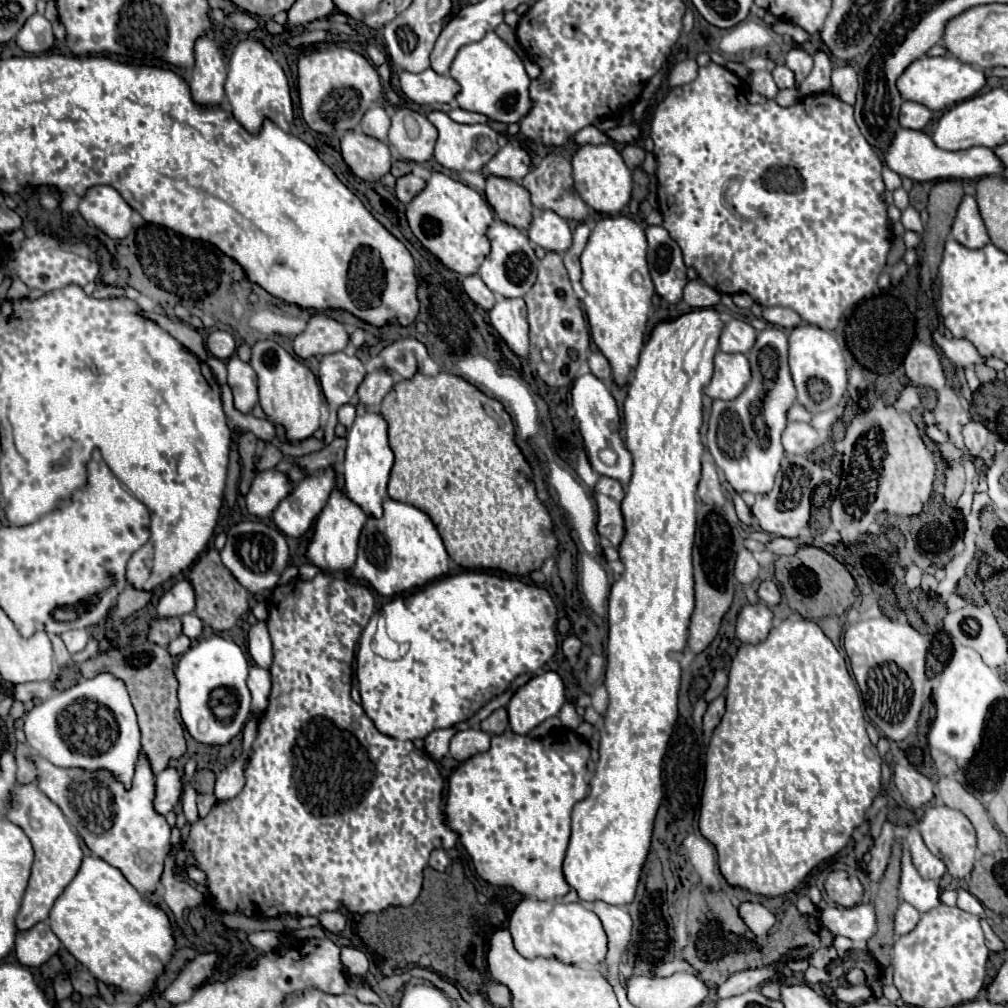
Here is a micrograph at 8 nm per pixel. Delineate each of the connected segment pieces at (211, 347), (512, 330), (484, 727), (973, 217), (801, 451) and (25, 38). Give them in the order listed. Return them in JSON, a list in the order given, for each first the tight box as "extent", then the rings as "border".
[{"extent":[205,329,237,361],"border":[[[221,329],[209,333],[209,337],[207,337],[207,341],[205,341],[205,347],[207,347],[207,351],[209,351],[213,357],[217,357],[217,359],[221,359],[221,361],[227,361],[227,359],[235,353],[235,349],[237,349],[237,347],[235,347],[235,339],[231,337],[231,333],[221,331]]]},{"extent":[489,299,529,357],"border":[[[499,299],[489,311],[493,329],[503,337],[509,349],[517,357],[529,355],[529,325],[525,321],[525,301],[523,299]]]},{"extent":[481,709,509,735],"border":[[[497,709],[487,719],[481,721],[481,731],[489,733],[489,735],[503,733],[507,727],[509,727],[509,721],[507,721],[507,711],[505,709]]]},{"extent":[951,195,989,249],"border":[[[973,195],[963,197],[957,217],[953,221],[953,227],[951,227],[951,235],[955,237],[957,243],[969,249],[981,249],[989,243],[989,235],[987,235],[987,229],[983,225],[983,219],[977,209],[977,201]]]},{"extent":[781,423,817,455],"border":[[[789,423],[781,433],[787,455],[805,455],[817,447],[817,431],[809,423]]]},{"extent":[17,13,55,53],"border":[[[39,13],[29,17],[29,21],[23,25],[23,29],[17,35],[17,45],[25,53],[45,53],[53,47],[53,43],[55,35],[51,31],[51,23]]]}]

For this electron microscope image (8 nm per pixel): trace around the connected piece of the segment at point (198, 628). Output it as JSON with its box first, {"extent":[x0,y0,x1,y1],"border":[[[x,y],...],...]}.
{"extent":[181,613,203,639],"border":[[[195,613],[183,615],[181,621],[183,621],[183,633],[185,633],[189,639],[197,639],[197,637],[203,633],[203,621],[201,621]]]}

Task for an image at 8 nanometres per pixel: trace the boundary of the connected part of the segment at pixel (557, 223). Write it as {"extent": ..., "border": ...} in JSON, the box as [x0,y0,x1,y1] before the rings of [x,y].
{"extent":[527,211,573,253],"border":[[[537,211],[527,235],[535,245],[555,253],[567,251],[573,241],[569,223],[553,211]]]}

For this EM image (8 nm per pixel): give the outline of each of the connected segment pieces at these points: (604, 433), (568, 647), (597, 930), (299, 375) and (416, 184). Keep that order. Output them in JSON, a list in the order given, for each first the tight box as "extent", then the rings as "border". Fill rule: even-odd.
[{"extent":[571,373,631,487],"border":[[[587,373],[587,375],[581,375],[581,377],[577,377],[573,381],[571,399],[573,399],[575,417],[579,419],[579,429],[581,429],[581,435],[583,435],[585,449],[587,449],[587,455],[589,455],[589,461],[591,461],[593,471],[597,471],[599,475],[617,479],[623,487],[627,487],[627,483],[631,479],[631,453],[625,449],[623,439],[619,435],[619,409],[617,409],[617,403],[613,399],[611,391],[593,373]],[[601,449],[613,449],[617,453],[617,463],[611,465],[611,467],[605,465],[599,459],[599,451]]]},{"extent":[561,635,581,657],"border":[[[569,635],[569,637],[563,641],[561,649],[563,649],[563,655],[565,655],[565,657],[577,657],[577,655],[579,655],[579,649],[581,649],[581,641],[579,641],[575,635]]]},{"extent":[507,899,607,965],"border":[[[521,899],[515,909],[509,915],[507,921],[507,929],[511,931],[513,937],[513,947],[523,955],[523,957],[553,957],[557,961],[563,963],[591,963],[591,965],[599,965],[605,959],[605,949],[607,949],[607,937],[605,931],[601,927],[599,917],[585,909],[581,903],[555,903],[555,901],[539,901],[539,899]]]},{"extent":[251,341,323,443],"border":[[[257,341],[251,351],[251,367],[259,377],[259,405],[267,421],[281,425],[285,429],[285,439],[291,443],[309,439],[321,427],[319,409],[323,395],[315,375],[275,341]]]},{"extent":[395,175,425,205],"border":[[[405,175],[405,177],[397,179],[395,193],[397,193],[397,199],[407,205],[423,187],[425,187],[425,179],[415,177],[415,175]]]}]

